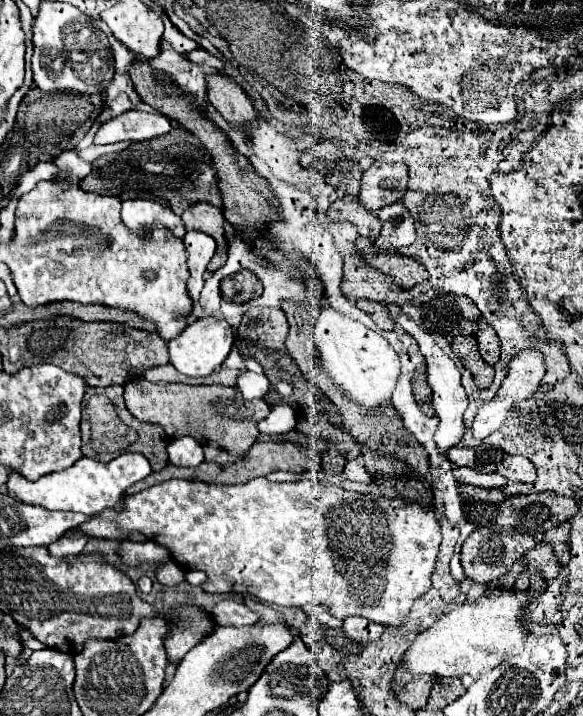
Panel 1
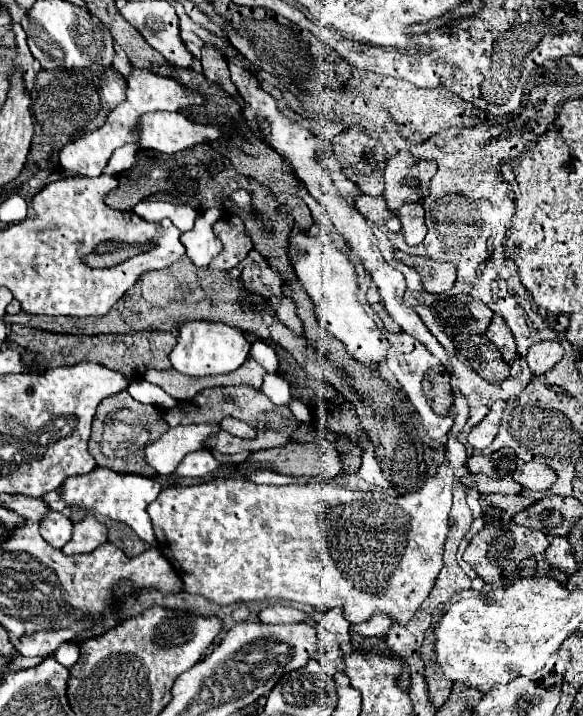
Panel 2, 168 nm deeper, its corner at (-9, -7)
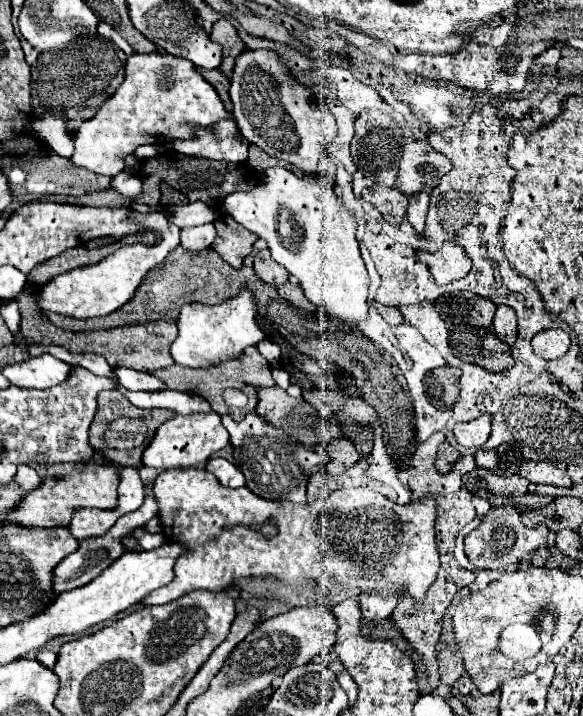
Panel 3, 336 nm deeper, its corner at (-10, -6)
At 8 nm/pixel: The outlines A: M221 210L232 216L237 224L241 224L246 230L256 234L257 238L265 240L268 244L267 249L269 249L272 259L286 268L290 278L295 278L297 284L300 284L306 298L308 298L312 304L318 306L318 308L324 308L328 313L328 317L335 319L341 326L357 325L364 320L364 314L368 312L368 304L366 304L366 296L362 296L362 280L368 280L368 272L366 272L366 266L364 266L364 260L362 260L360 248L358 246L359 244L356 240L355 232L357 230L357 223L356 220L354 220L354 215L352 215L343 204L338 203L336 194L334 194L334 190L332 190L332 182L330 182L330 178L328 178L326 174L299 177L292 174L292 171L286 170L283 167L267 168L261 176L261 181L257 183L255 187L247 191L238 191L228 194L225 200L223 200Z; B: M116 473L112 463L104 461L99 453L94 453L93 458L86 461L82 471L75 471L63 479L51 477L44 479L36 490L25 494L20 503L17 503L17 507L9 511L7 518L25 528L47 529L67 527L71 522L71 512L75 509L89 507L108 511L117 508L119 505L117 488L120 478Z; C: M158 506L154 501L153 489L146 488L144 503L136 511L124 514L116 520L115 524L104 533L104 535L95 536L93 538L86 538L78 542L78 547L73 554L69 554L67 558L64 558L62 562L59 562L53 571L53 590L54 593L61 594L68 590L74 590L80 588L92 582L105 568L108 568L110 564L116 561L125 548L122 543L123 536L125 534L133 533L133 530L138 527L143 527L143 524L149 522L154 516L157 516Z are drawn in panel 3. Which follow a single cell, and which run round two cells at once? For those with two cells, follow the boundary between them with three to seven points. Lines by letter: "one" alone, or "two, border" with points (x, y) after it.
A: one
B: one
C: one

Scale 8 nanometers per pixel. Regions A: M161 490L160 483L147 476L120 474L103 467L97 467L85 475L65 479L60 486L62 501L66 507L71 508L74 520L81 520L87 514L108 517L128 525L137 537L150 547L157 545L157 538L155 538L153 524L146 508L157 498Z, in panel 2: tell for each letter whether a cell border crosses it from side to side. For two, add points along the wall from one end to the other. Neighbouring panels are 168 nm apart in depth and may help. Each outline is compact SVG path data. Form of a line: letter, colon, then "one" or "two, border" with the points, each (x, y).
A: one

